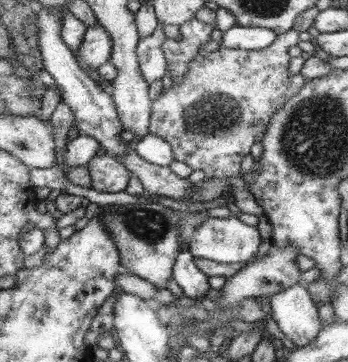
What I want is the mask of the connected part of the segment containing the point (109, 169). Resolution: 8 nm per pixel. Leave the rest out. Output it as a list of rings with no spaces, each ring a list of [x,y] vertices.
[[[106,152],[95,155],[88,163],[88,170],[92,176],[91,188],[102,193],[126,191],[129,179],[132,177],[130,171],[122,163],[106,155]]]

